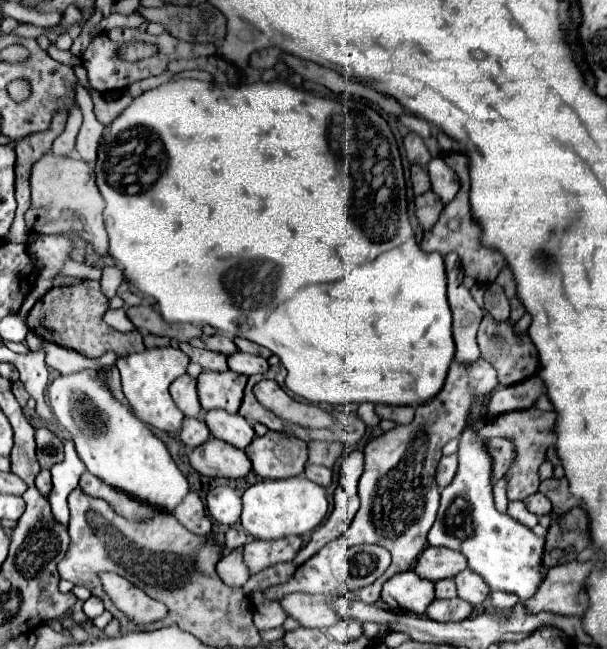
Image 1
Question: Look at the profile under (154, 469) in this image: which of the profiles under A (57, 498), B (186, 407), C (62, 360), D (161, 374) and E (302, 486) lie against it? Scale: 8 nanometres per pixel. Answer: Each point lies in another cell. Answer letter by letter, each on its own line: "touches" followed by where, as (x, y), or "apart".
A: touches (76, 451)
B: apart
C: touches (81, 370)
D: touches (140, 419)
E: apart

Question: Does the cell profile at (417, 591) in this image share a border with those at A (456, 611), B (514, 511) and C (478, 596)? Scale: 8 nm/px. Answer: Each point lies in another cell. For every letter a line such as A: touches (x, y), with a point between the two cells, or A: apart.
A: touches (427, 607)
B: apart
C: apart

